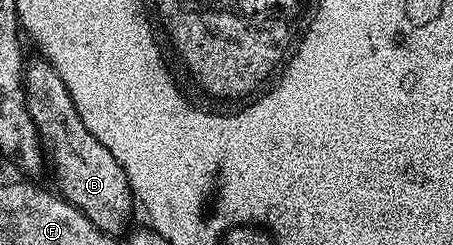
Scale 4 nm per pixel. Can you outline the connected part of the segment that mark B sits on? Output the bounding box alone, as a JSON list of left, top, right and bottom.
[22,54,136,224]

